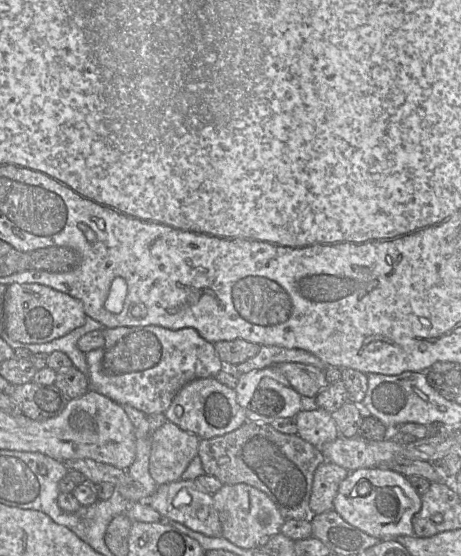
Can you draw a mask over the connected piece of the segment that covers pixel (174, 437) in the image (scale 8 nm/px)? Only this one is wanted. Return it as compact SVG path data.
M166 421L151 435L149 473L157 485L178 481L197 456L200 438Z

